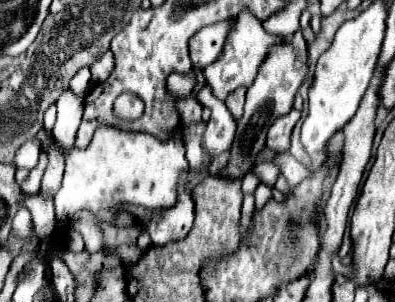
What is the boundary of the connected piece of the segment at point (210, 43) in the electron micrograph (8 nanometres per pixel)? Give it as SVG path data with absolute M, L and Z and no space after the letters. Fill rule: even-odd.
M233 18L211 24L207 28L201 28L189 40L189 56L191 56L193 68L205 68L207 64L215 62L215 58L223 50L223 44L227 40L231 26L233 26Z

